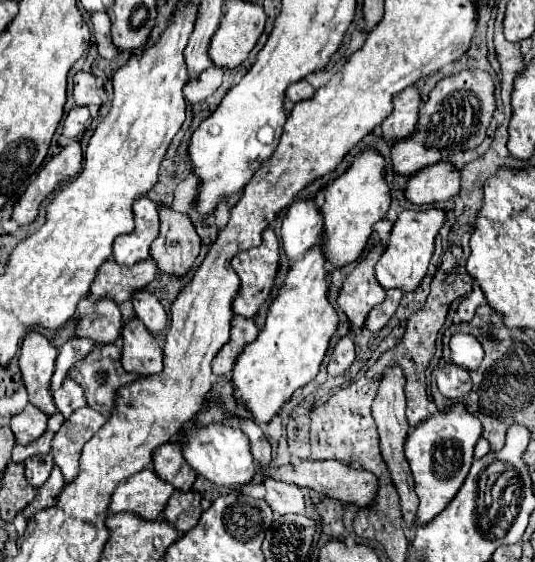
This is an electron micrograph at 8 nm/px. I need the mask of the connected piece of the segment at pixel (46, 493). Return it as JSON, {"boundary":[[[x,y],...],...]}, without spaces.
{"boundary":[[[54,467],[52,475],[48,477],[48,481],[42,487],[36,489],[36,499],[22,511],[24,519],[30,519],[32,515],[36,515],[42,509],[50,509],[56,503],[56,499],[58,499],[58,495],[60,495],[62,489],[64,489],[62,473],[60,473],[58,467]]]}

